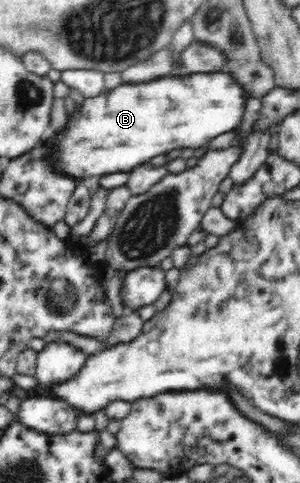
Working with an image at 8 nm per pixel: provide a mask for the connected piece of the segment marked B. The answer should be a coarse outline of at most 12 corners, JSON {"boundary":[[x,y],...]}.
{"boundary":[[224,71],[124,82],[46,141],[58,175],[128,173],[237,129]]}

